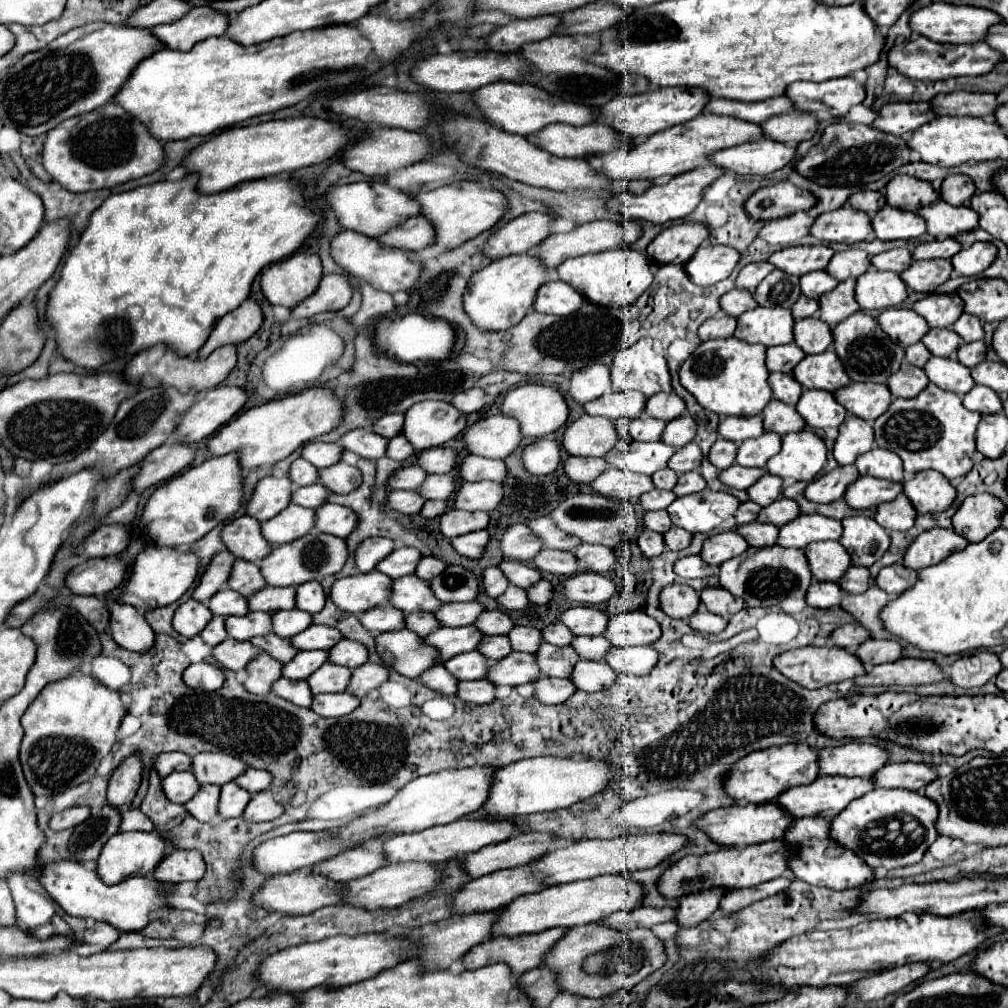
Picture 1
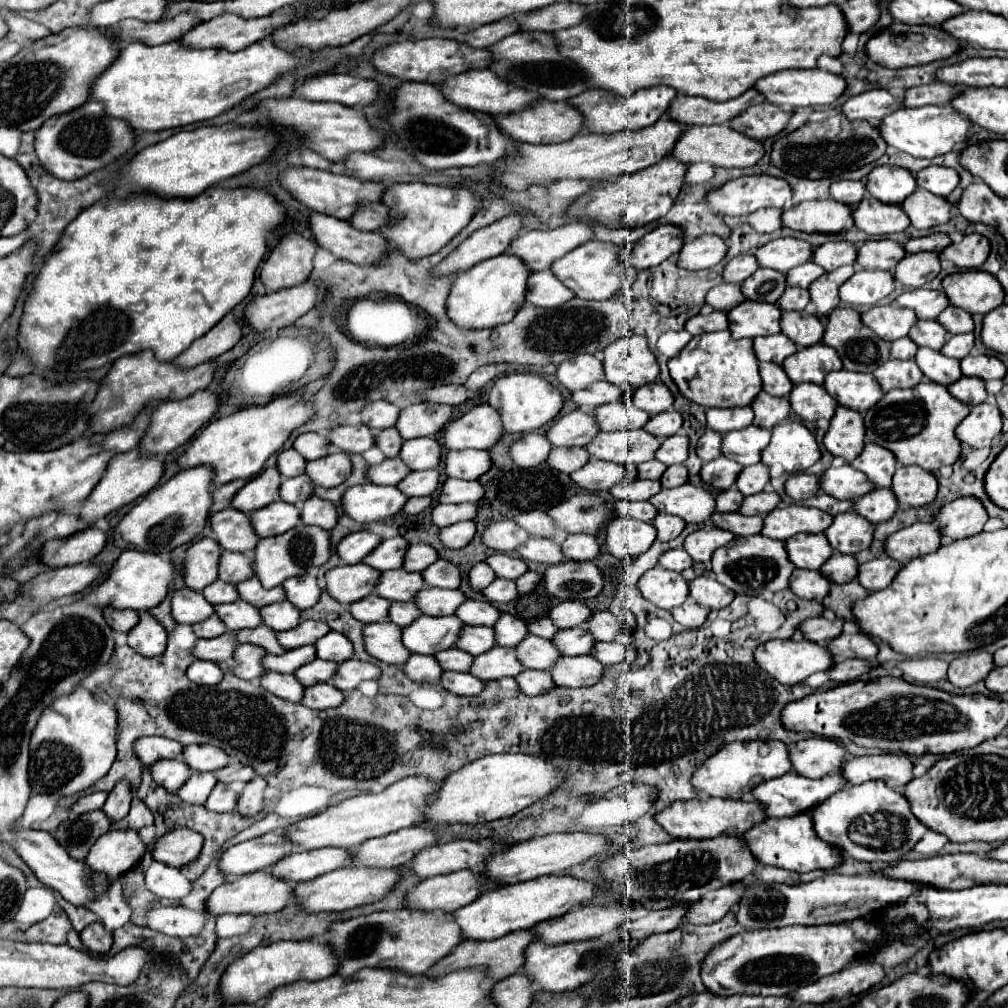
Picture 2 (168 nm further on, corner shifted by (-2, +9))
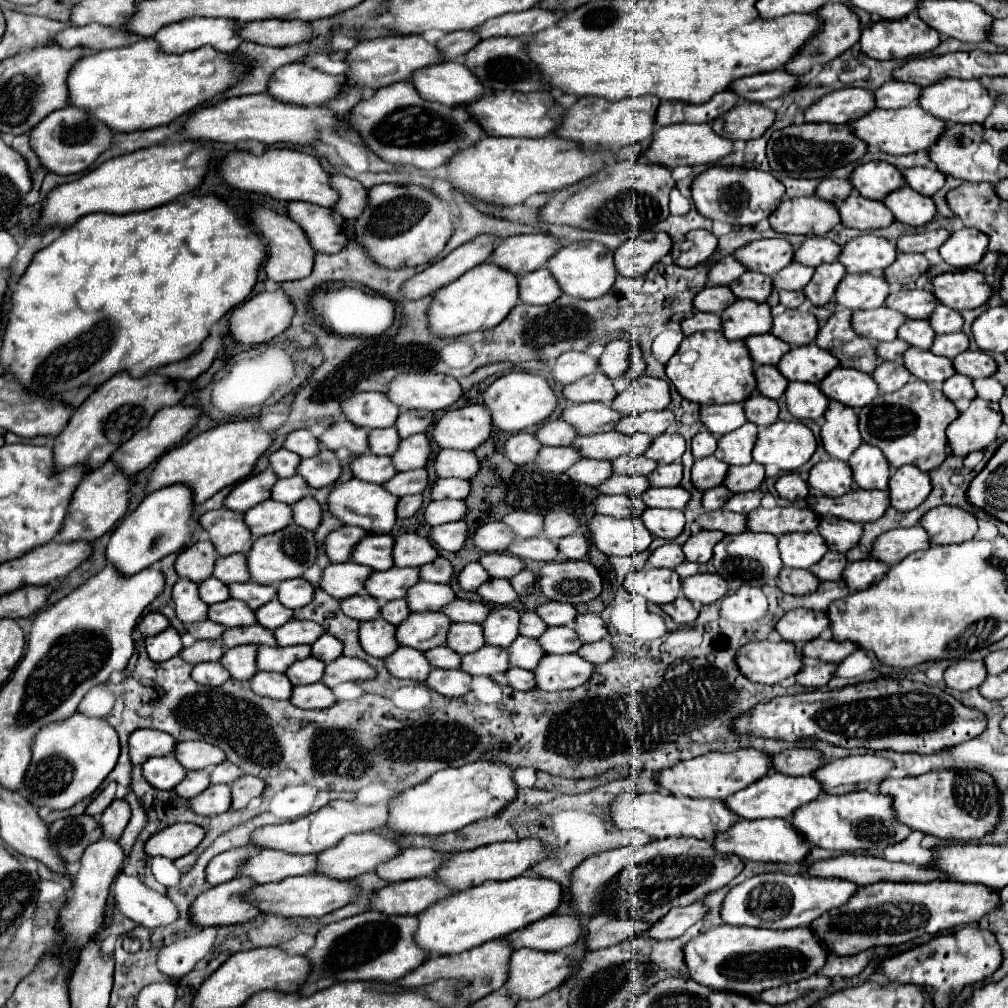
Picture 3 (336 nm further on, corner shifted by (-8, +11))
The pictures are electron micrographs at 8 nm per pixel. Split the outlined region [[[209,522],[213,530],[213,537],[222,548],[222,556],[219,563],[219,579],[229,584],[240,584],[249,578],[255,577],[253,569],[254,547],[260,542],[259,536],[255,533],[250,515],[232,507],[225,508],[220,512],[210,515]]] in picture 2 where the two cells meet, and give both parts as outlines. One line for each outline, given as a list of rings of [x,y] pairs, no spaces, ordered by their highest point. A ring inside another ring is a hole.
[[[232,507],[210,515],[213,537],[222,551],[253,554],[260,542],[250,515]]]
[[[222,551],[219,563],[219,579],[229,584],[240,584],[255,577],[253,554]]]

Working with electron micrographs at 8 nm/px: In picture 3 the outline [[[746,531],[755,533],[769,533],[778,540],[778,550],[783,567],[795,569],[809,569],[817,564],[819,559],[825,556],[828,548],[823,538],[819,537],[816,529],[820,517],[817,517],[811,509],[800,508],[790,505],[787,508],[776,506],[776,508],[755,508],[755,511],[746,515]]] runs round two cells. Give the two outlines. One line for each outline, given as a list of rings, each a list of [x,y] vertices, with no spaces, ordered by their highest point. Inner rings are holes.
[[[790,505],[787,508],[755,508],[746,515],[746,531],[769,533],[775,537],[787,533],[816,532],[820,517],[811,509]]]
[[[816,532],[779,535],[778,550],[783,567],[809,569],[825,556],[828,548]]]

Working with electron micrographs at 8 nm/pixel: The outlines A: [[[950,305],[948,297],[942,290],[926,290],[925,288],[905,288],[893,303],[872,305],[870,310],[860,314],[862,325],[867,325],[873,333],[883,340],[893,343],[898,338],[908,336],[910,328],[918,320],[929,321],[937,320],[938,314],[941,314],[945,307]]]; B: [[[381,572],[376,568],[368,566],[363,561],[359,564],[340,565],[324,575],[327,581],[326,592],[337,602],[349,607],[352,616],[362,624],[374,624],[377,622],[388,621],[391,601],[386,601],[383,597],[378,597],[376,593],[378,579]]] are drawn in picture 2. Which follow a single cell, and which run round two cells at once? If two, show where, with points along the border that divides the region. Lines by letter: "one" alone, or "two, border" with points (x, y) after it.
A: two, border (893, 304), (908, 307), (918, 319)
B: two, border (375, 593), (359, 598), (347, 606)

